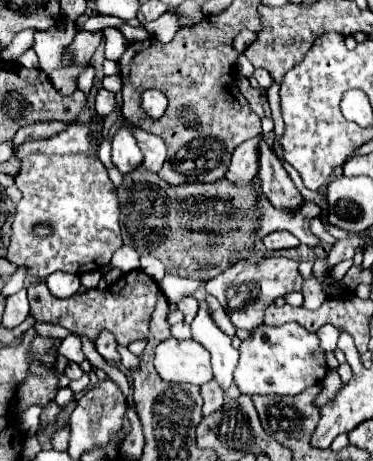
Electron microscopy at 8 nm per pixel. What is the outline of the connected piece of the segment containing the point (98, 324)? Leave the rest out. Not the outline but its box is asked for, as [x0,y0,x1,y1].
[28,270,158,346]

